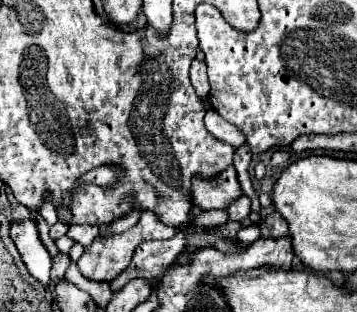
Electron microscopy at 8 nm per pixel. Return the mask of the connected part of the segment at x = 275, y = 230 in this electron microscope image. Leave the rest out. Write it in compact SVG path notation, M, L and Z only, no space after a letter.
M270 213L270 215L266 215L266 217L258 223L258 227L260 227L262 237L278 239L278 237L288 235L288 225L286 225L284 219L280 219L278 213Z

